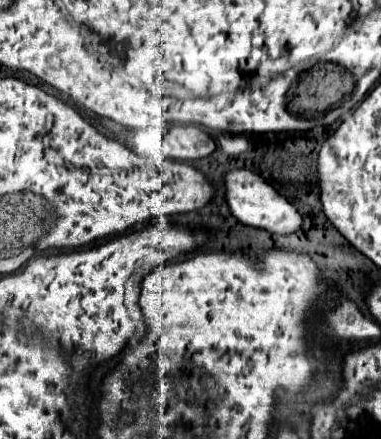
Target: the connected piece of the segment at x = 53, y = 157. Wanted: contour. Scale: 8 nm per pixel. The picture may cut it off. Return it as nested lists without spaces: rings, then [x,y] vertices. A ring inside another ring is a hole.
[[[50,134],[44,137],[44,155],[46,155],[46,161],[48,161],[48,163],[52,163],[52,165],[64,165],[62,157],[50,147]]]

